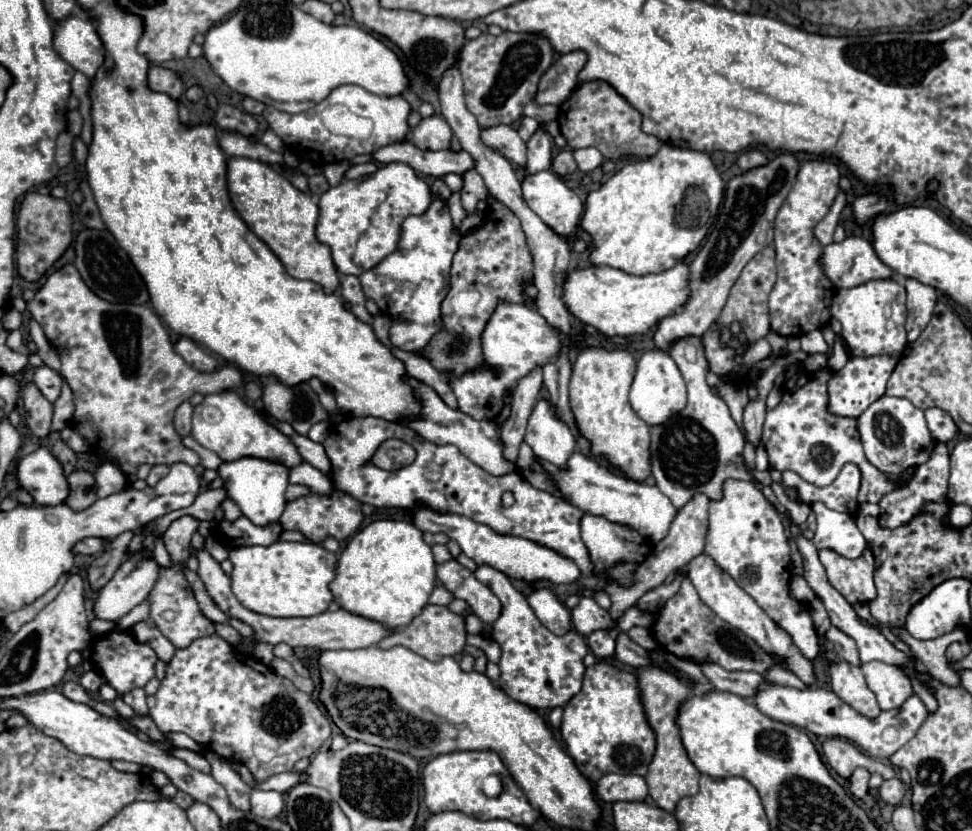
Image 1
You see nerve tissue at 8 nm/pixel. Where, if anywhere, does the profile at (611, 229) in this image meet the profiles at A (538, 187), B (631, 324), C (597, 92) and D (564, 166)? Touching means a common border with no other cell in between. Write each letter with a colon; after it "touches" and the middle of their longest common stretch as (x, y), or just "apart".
A: touches (581, 215)
B: touches (636, 274)
C: touches (649, 156)
D: apart

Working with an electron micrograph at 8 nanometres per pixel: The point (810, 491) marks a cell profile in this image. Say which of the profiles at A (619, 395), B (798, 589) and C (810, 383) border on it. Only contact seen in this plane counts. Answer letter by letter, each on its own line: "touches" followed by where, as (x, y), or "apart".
A: apart
B: apart
C: touches (833, 479)

